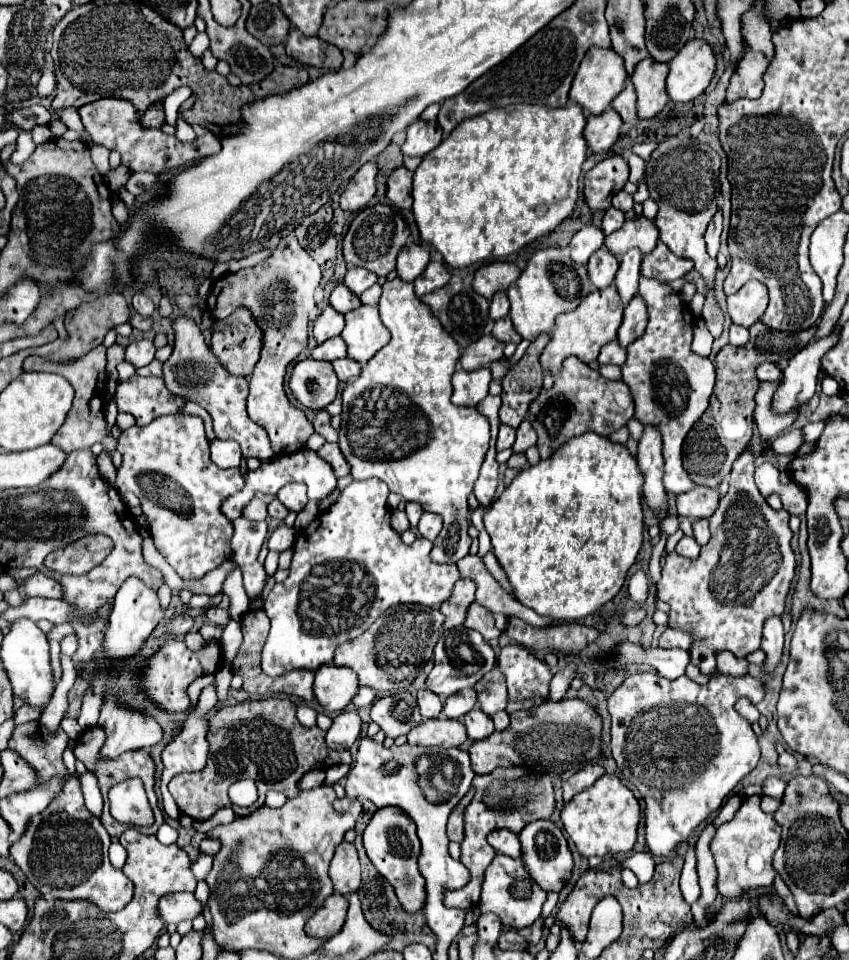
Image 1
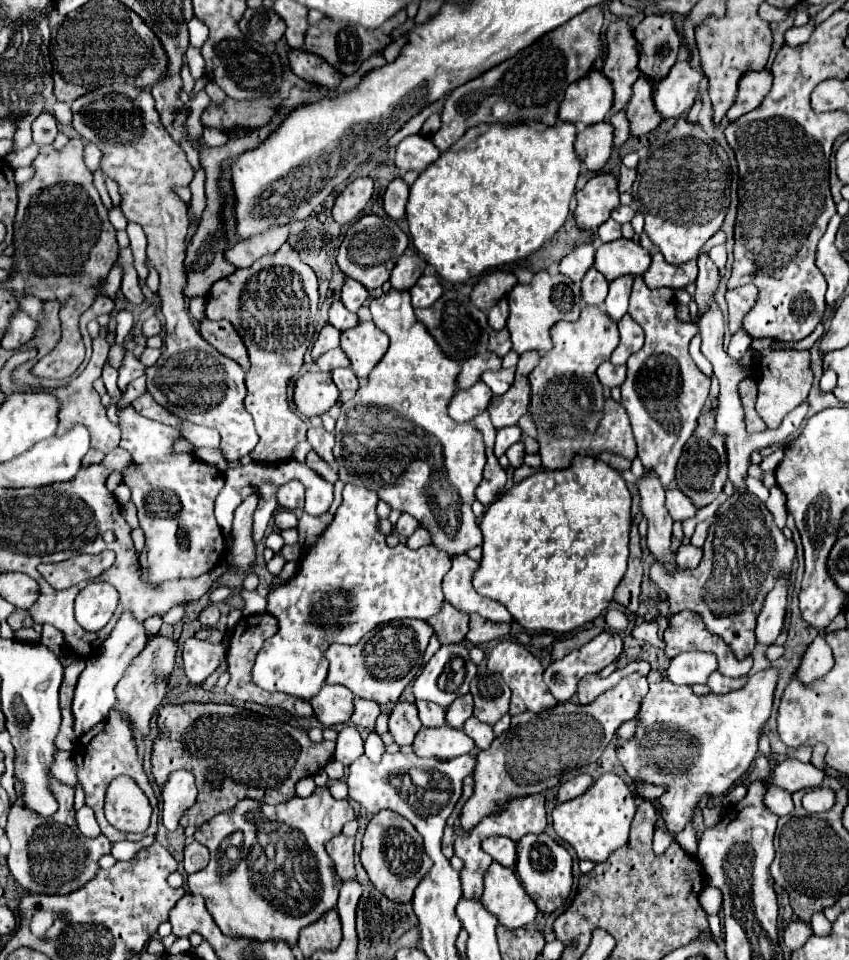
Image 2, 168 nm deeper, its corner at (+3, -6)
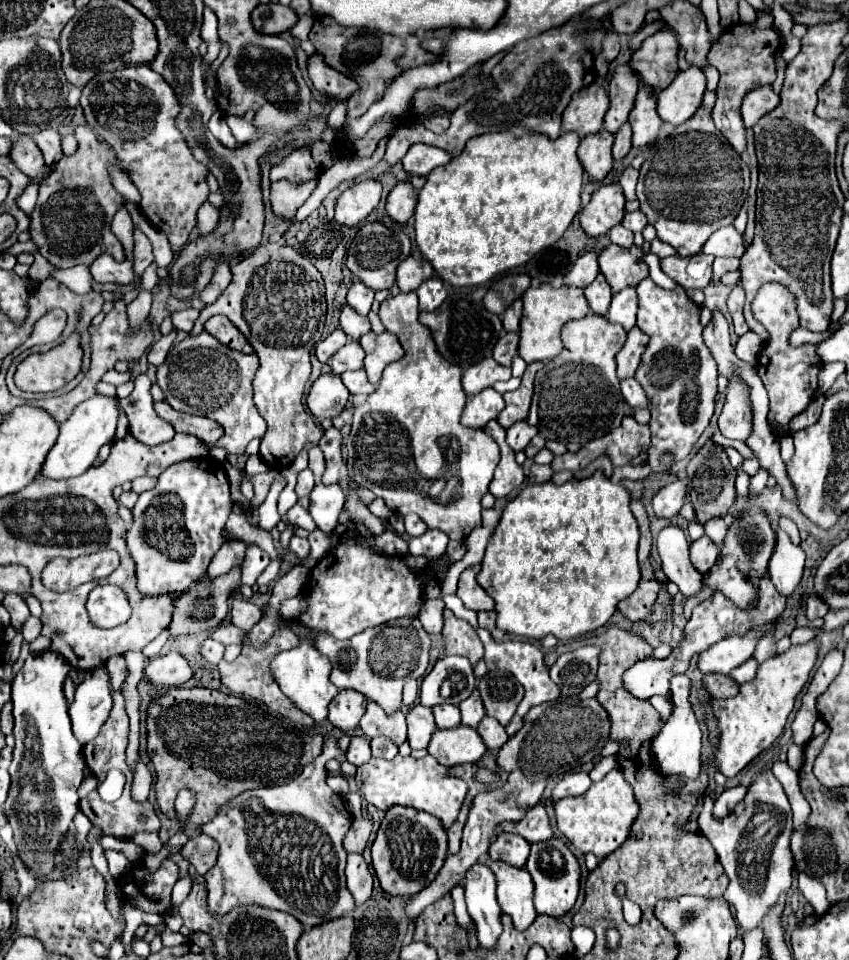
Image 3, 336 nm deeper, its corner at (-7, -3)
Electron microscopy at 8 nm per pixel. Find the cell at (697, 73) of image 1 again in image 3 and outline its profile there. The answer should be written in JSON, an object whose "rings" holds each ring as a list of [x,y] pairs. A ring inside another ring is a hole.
{"rings":[[[689,67],[687,71],[679,71],[677,77],[673,79],[673,83],[667,89],[657,93],[657,113],[659,113],[659,117],[663,121],[671,123],[671,125],[685,123],[699,109],[701,99],[703,99],[703,91],[705,91],[705,75],[699,69]]]}

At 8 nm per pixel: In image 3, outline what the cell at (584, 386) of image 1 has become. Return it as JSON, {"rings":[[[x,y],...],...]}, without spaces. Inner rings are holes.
{"rings":[[[625,417],[621,427],[615,429],[613,433],[607,433],[601,439],[595,439],[591,443],[587,443],[579,453],[565,453],[561,457],[555,457],[551,463],[553,471],[561,471],[561,469],[569,469],[569,471],[579,471],[583,467],[587,467],[591,461],[595,461],[601,455],[607,455],[613,463],[613,467],[623,467],[623,465],[643,465],[647,463],[647,449],[649,449],[649,427],[637,423],[633,417]]]}

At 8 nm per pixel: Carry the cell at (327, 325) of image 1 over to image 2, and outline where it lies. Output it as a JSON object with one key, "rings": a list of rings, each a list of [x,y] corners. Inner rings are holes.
{"rings":[[[325,324],[325,326],[321,328],[321,332],[319,332],[315,344],[313,344],[313,350],[311,350],[313,360],[317,360],[321,354],[325,354],[325,352],[337,348],[337,346],[339,346],[339,334],[341,334],[341,332],[339,332],[335,326]]]}

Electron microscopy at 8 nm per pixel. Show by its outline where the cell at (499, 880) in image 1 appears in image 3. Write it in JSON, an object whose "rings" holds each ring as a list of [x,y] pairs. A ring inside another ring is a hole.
{"rings":[[[484,861],[497,877],[497,901],[503,913],[511,915],[513,925],[525,931],[537,917],[533,905],[533,881],[525,869],[517,869],[503,861]]]}

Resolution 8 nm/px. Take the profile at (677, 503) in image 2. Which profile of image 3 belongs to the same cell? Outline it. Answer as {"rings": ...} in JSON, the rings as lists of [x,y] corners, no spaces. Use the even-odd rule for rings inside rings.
{"rings":[[[673,481],[659,489],[659,493],[653,497],[653,509],[657,517],[675,517],[679,509],[683,507],[685,497],[685,485],[681,481]]]}

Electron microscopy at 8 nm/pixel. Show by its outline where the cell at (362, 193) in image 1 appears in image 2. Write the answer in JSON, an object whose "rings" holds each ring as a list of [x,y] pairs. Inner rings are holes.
{"rings":[[[369,176],[355,178],[351,184],[345,186],[345,190],[335,200],[335,206],[333,206],[335,222],[337,224],[355,222],[365,210],[371,196],[373,196],[373,180]]]}

